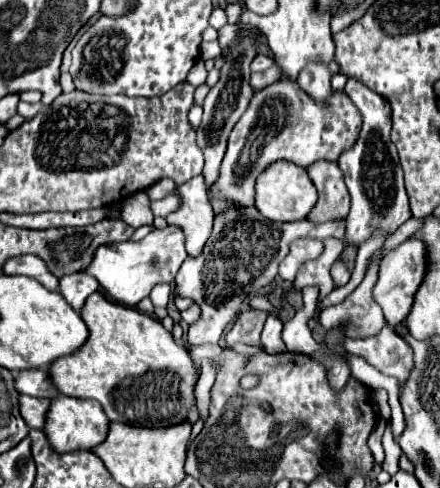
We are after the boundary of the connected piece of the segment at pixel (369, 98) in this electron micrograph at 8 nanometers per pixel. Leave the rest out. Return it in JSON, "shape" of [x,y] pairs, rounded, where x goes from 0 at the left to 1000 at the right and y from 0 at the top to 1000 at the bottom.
{"shape":[[[789,166],[780,178],[789,199],[807,211],[825,240],[825,256],[811,289],[770,318],[766,334],[784,359],[784,379],[798,395],[798,432],[789,441],[789,494],[820,502],[852,465],[870,465],[880,477],[893,477],[911,457],[934,445],[930,404],[916,375],[916,346],[902,322],[902,305],[884,281],[889,273],[889,223],[880,203],[839,186],[816,166]]]}

